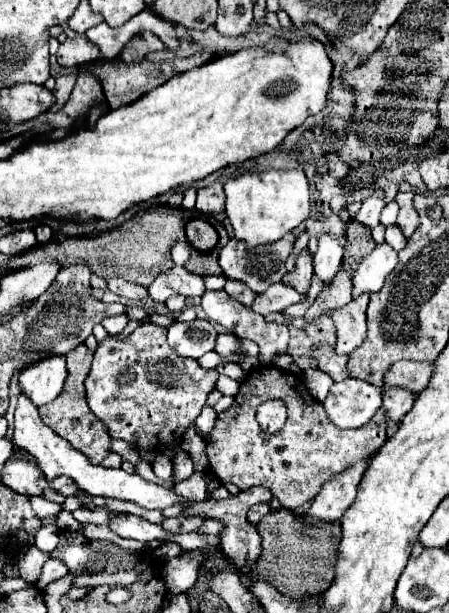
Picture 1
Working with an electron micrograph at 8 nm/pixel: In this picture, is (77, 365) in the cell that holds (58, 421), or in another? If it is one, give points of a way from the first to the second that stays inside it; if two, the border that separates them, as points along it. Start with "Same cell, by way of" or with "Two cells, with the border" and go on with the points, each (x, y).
Same cell, by way of (65, 408)

